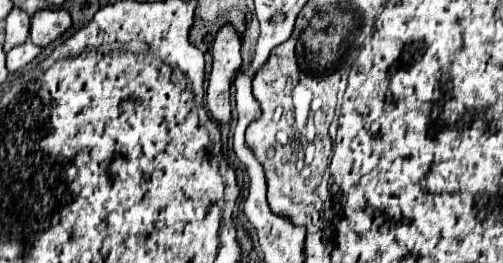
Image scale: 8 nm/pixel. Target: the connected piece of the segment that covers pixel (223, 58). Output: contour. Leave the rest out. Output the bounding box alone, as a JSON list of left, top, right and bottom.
[206,23,242,123]

